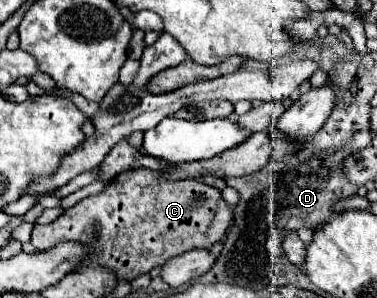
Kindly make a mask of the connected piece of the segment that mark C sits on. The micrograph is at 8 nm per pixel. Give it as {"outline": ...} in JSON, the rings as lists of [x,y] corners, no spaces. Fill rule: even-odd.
{"outline":[[[129,169],[111,179],[103,193],[81,199],[77,205],[67,209],[57,221],[49,225],[35,225],[31,243],[37,251],[51,249],[59,241],[69,241],[69,239],[81,243],[93,243],[95,247],[91,255],[87,255],[83,265],[87,263],[107,265],[117,273],[117,279],[135,279],[137,275],[149,273],[153,267],[163,265],[171,257],[183,255],[193,249],[209,249],[215,241],[225,237],[225,231],[231,221],[233,221],[233,207],[227,201],[223,201],[219,189],[203,185],[201,181],[193,179],[177,179],[177,181],[167,179],[167,175],[161,175],[161,171]],[[93,223],[99,225],[95,233],[93,233]]]}

